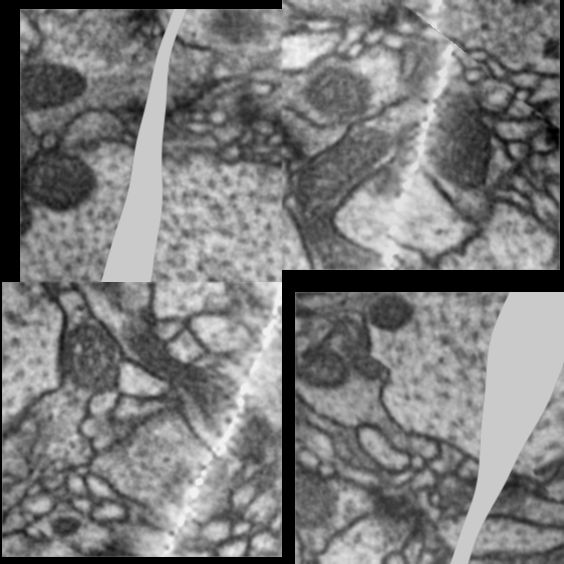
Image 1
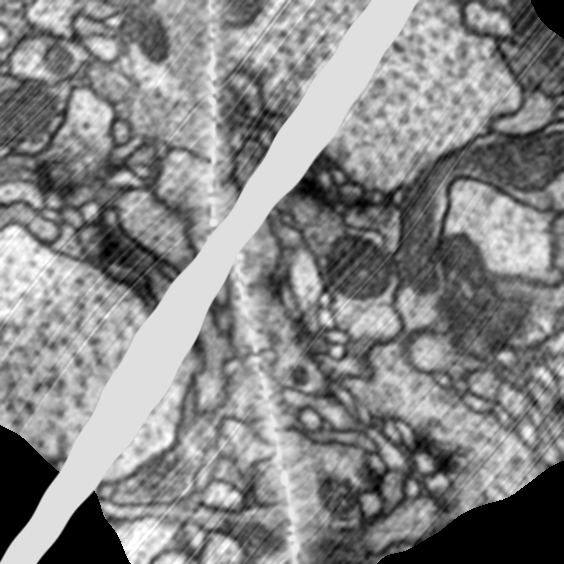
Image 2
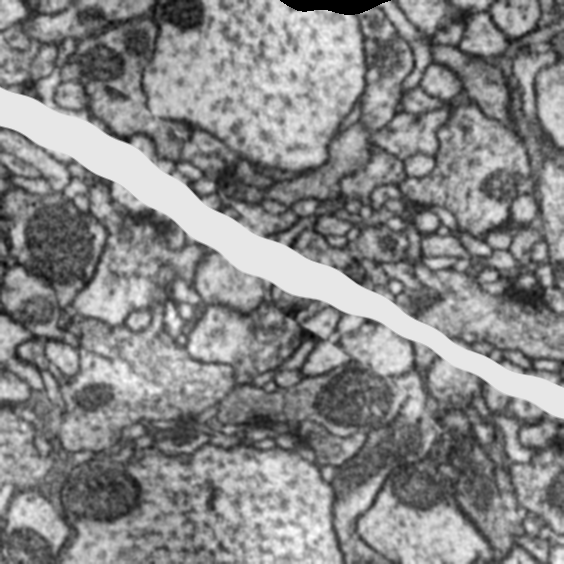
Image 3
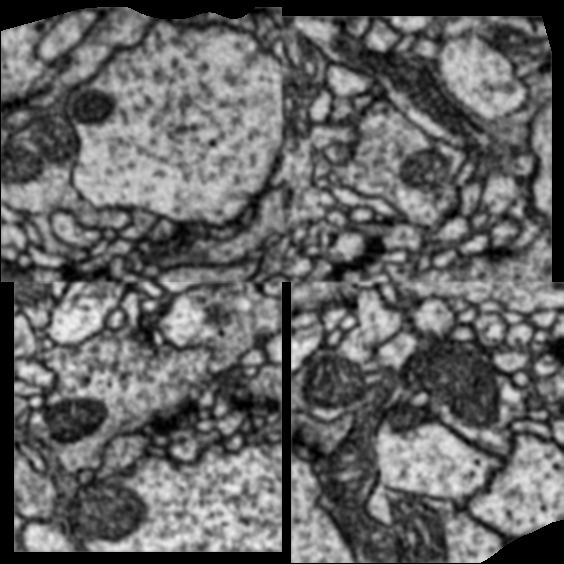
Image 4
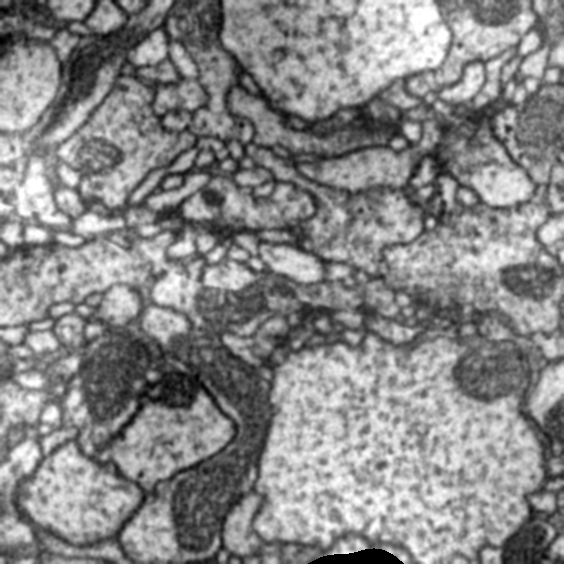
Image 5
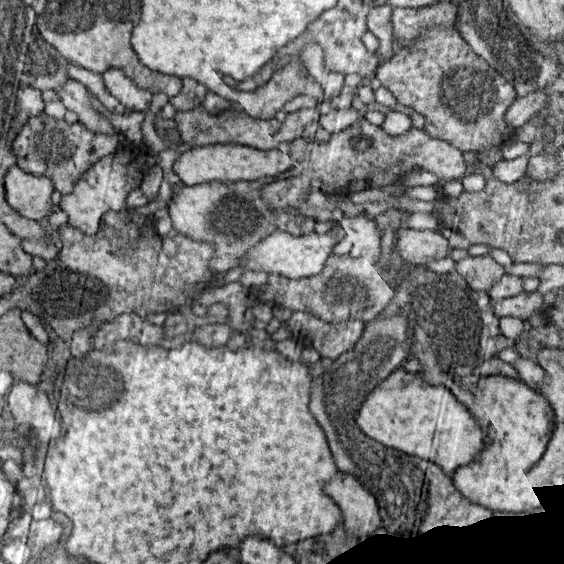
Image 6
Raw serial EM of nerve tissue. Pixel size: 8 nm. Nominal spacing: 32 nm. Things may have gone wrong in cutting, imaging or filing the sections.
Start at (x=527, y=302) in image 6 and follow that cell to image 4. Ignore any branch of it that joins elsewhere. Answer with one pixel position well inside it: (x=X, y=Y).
(x=508, y=362)

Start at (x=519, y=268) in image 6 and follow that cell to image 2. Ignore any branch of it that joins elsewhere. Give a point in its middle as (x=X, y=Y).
(x=528, y=433)

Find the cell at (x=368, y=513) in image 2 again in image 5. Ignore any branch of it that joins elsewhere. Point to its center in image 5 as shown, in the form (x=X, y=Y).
(x=67, y=176)

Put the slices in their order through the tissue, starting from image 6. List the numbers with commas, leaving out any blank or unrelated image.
6, 1, 4, 5, 2, 3

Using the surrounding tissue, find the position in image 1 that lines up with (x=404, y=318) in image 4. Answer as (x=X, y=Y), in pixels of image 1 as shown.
(x=420, y=86)

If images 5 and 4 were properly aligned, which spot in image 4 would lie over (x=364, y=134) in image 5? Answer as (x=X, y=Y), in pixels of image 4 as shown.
(x=184, y=250)

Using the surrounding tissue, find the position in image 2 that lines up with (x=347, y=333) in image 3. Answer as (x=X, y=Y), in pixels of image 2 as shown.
(x=330, y=310)

